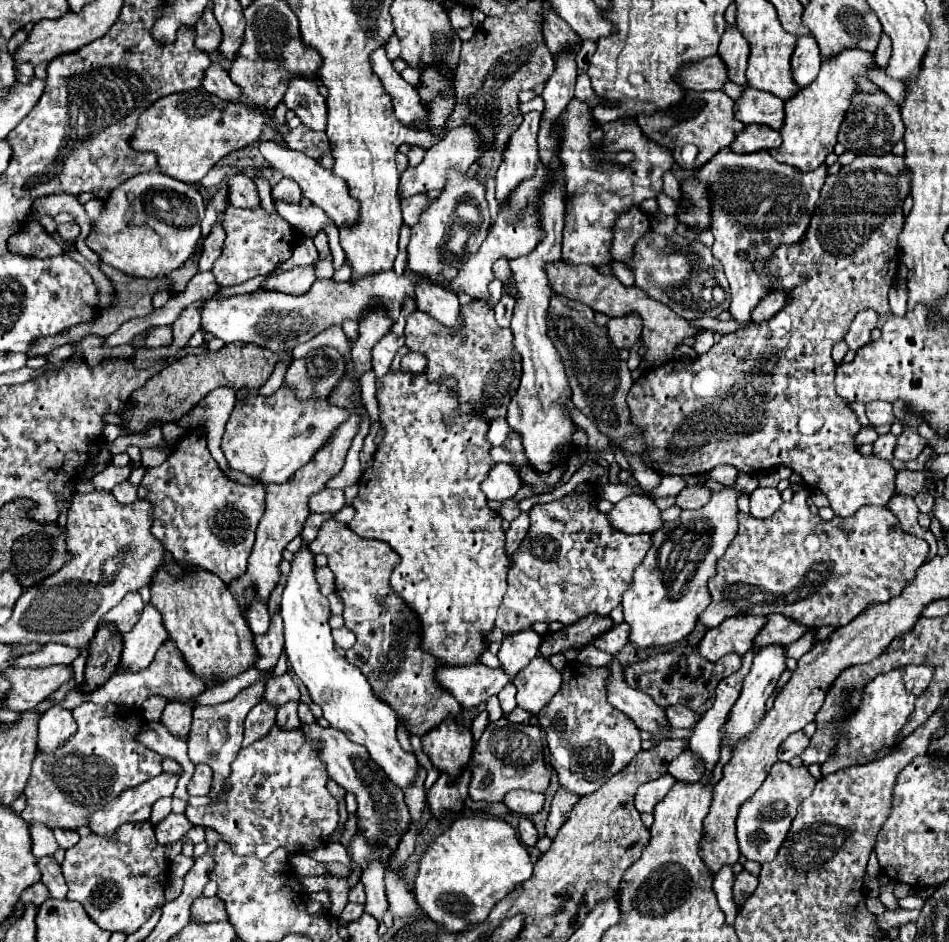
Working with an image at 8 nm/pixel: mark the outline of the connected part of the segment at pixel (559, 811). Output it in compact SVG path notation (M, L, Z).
M559 789L551 801L551 811L549 811L549 819L545 823L545 831L547 831L547 837L555 837L559 827L569 819L571 815L571 809L573 805L579 801L577 795L571 795L569 791L563 791Z

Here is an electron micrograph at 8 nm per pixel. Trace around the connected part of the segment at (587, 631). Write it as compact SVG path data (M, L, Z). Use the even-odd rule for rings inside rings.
M587 615L587 619L579 619L579 623L567 625L557 633L549 633L539 647L539 653L549 659L555 653L565 653L569 649L581 649L587 643L593 643L603 631L611 629L611 625L613 621L609 617Z

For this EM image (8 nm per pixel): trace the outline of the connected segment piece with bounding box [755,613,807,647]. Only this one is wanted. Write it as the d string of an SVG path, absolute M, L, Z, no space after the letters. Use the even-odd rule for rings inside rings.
M773 613L773 615L767 615L767 623L757 633L755 647L763 647L767 643L789 645L789 643L797 641L805 631L807 631L807 627L799 627L799 623L791 623L783 615Z

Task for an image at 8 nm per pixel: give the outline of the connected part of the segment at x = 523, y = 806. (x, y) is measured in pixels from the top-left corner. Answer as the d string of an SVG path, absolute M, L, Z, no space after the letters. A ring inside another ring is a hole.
M515 789L515 791L507 793L503 801L505 801L505 805L507 805L511 811L529 817L529 815L541 811L541 807L543 807L543 803L545 803L545 797L543 797L543 793L533 793L533 791Z

